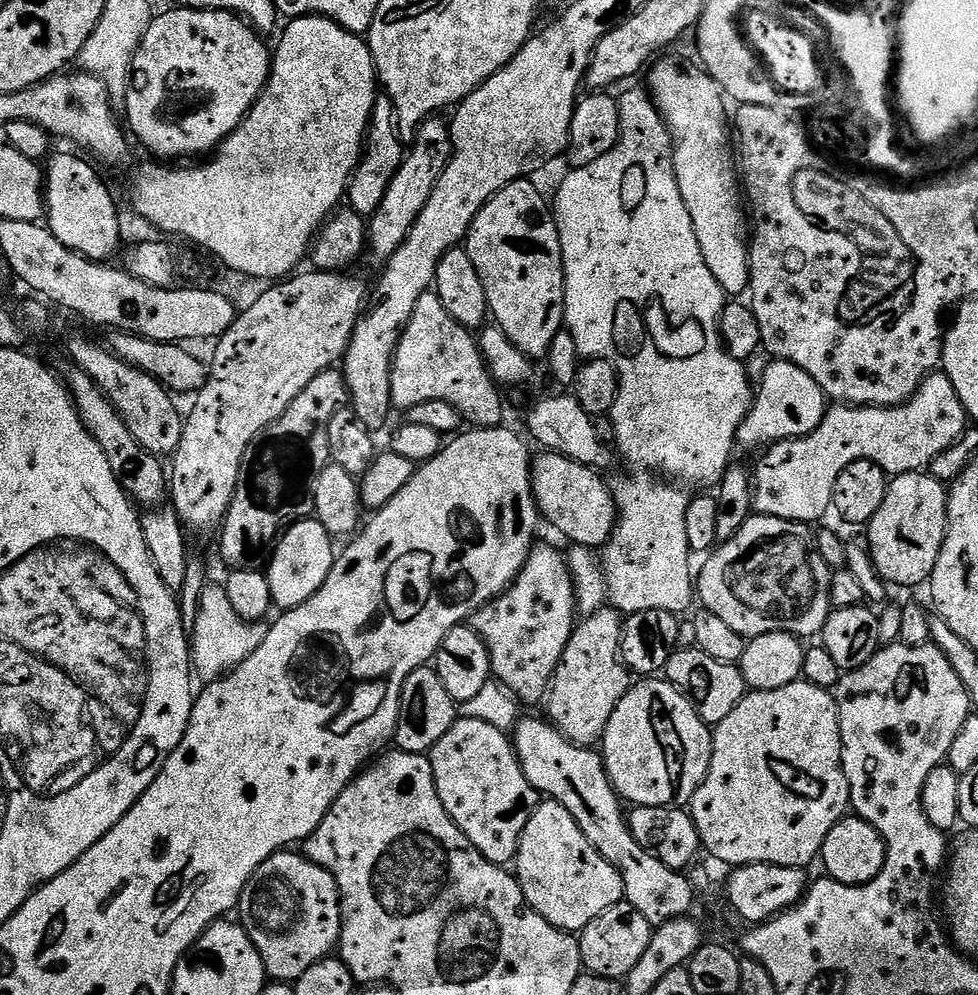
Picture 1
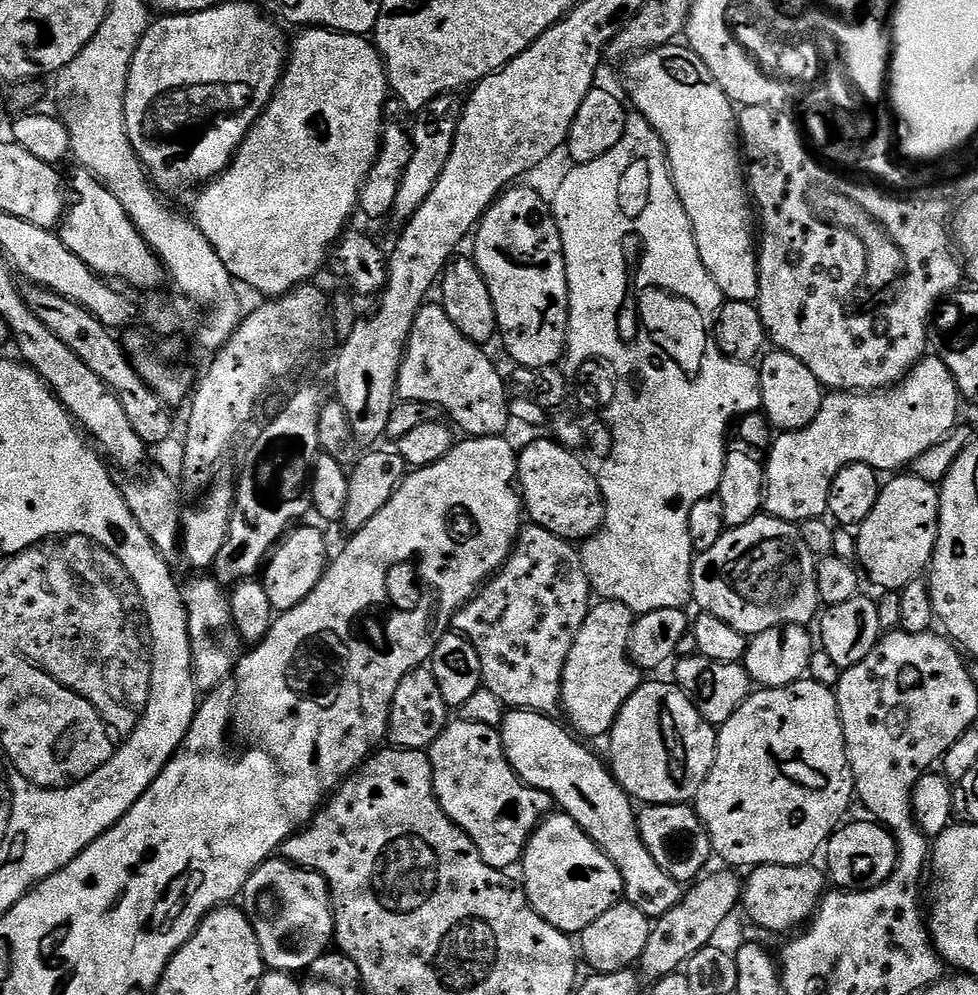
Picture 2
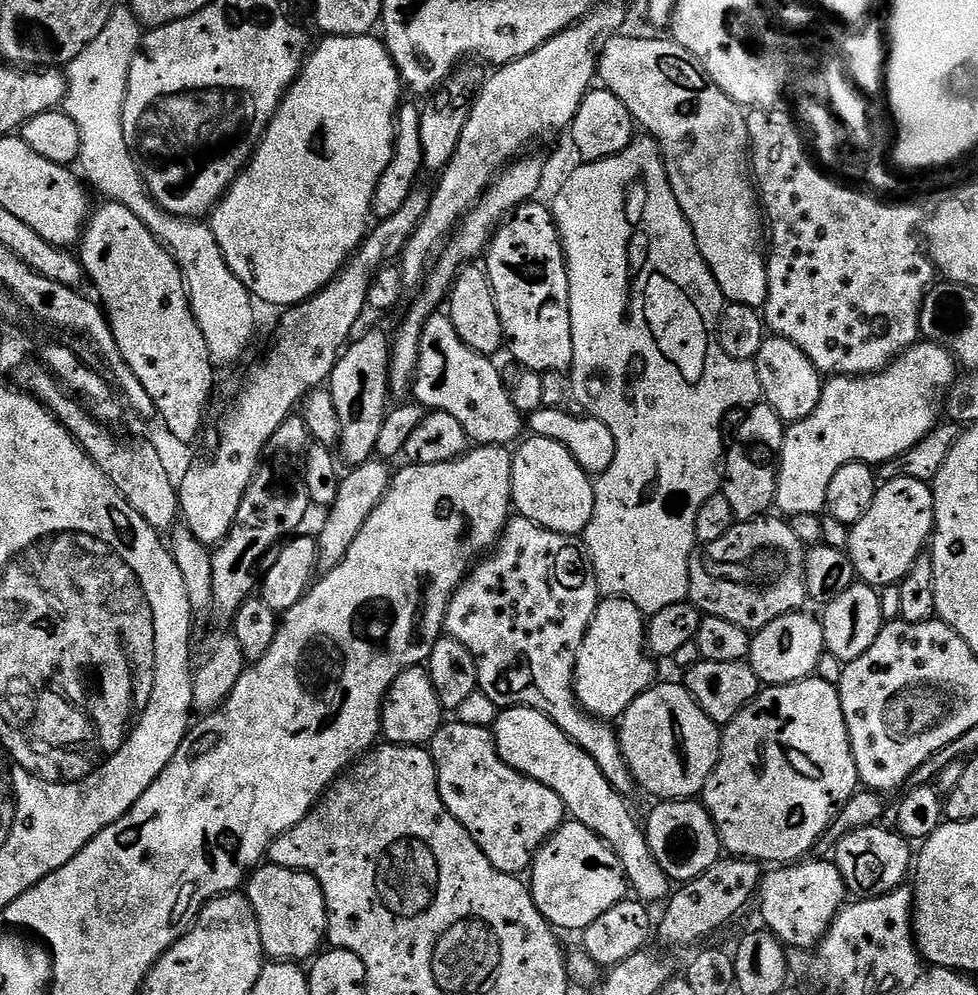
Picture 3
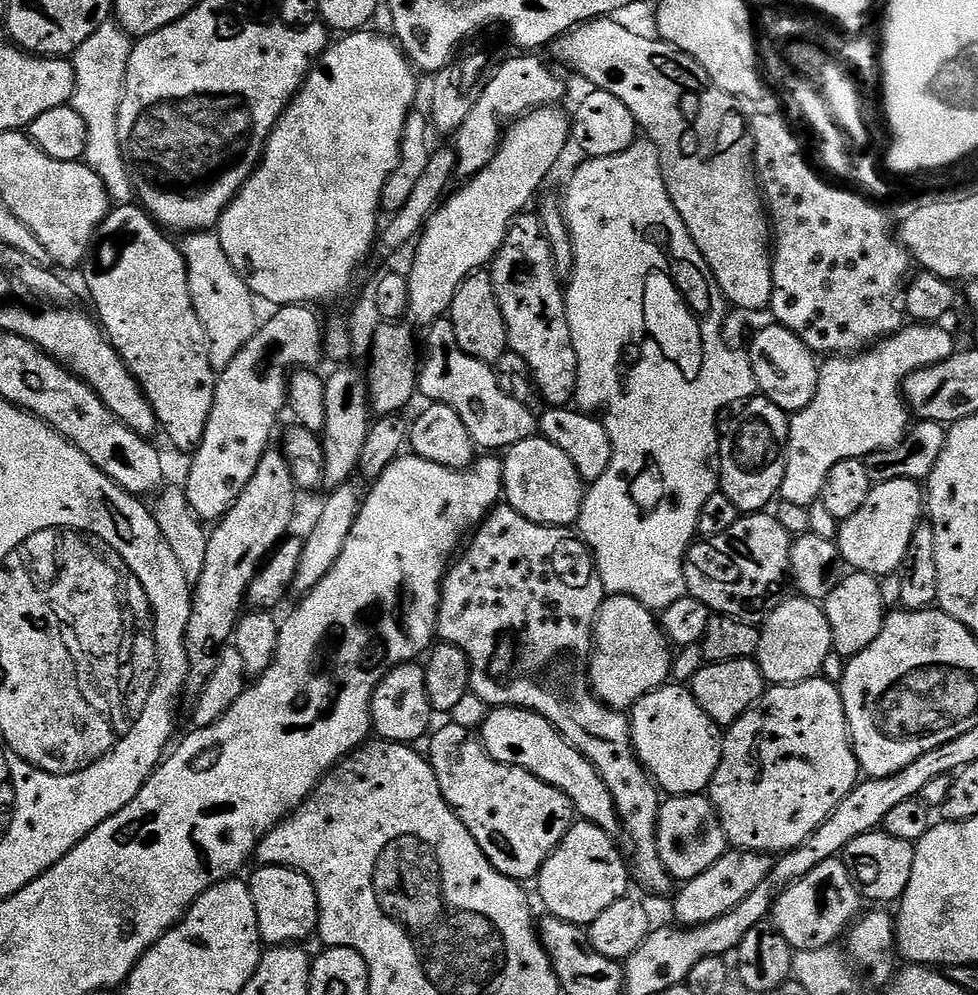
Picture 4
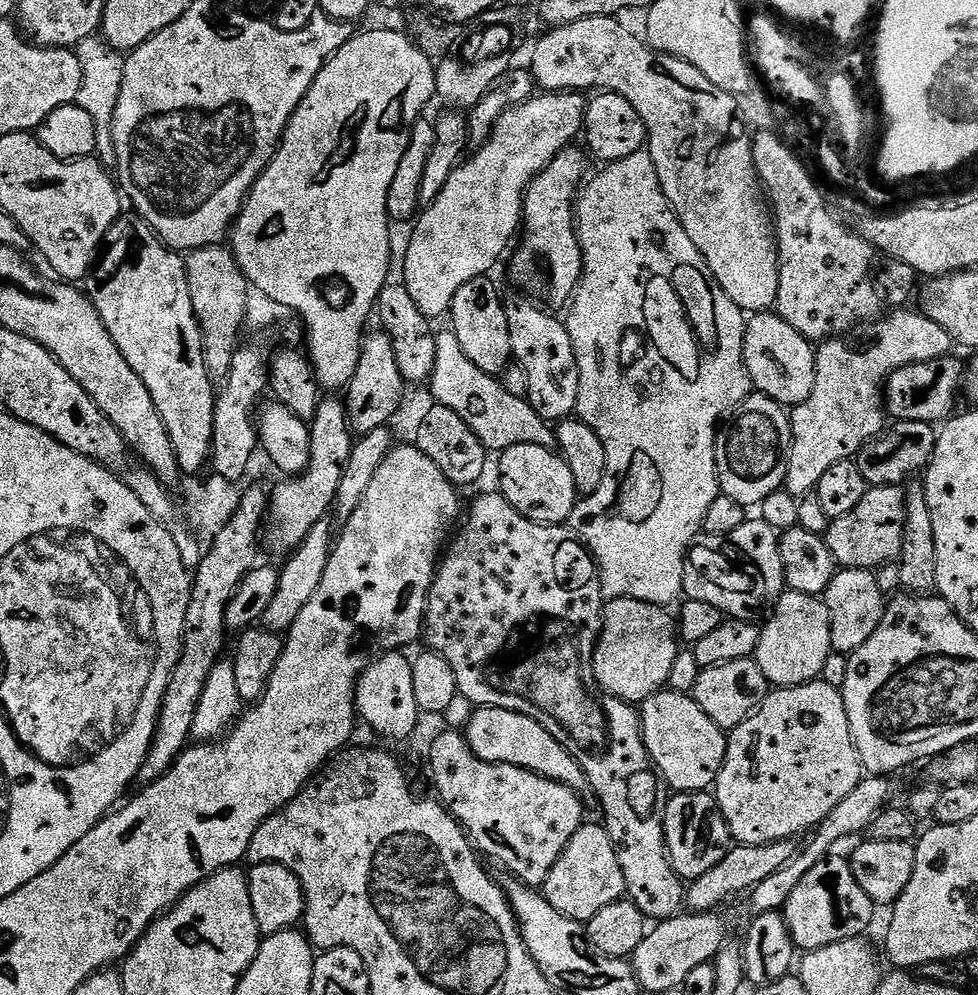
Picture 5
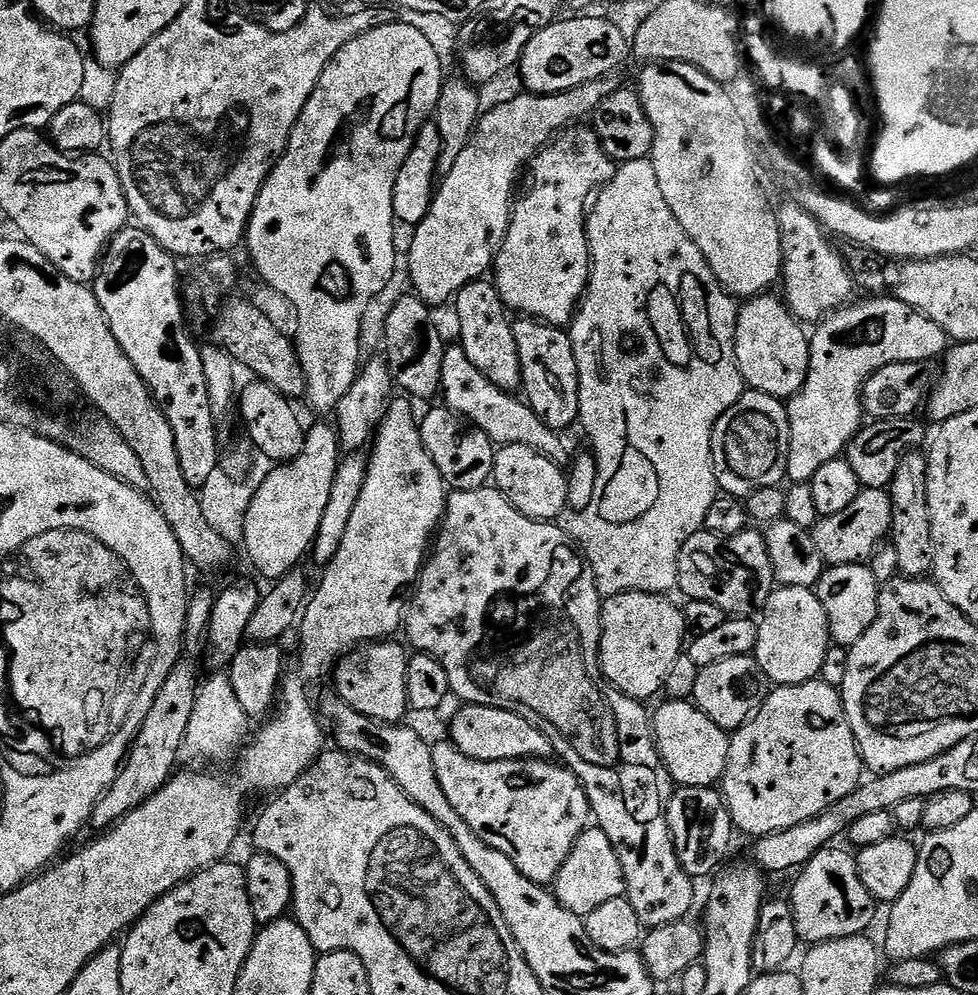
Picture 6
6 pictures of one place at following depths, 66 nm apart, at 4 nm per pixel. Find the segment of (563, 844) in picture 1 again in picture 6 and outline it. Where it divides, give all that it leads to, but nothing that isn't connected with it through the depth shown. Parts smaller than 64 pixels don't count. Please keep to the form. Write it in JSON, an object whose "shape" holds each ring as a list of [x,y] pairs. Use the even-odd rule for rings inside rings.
{"shape":[[[598,826],[585,828],[574,850],[570,852],[570,858],[555,878],[554,895],[557,902],[575,916],[583,918],[590,914],[590,910],[598,910],[598,906],[625,895],[625,892],[622,862],[610,838],[606,838],[606,834]]]}

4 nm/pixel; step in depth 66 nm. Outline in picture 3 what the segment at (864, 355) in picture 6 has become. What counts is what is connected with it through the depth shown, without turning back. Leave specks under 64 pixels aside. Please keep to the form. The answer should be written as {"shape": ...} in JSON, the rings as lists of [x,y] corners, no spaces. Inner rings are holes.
{"shape":[[[917,342],[908,347],[902,355],[897,356],[891,364],[882,372],[876,372],[873,376],[834,376],[823,381],[820,389],[820,397],[818,398],[818,406],[814,406],[814,410],[805,420],[798,420],[789,423],[784,430],[784,441],[782,442],[782,450],[776,470],[776,503],[777,509],[781,508],[785,517],[791,518],[798,514],[814,514],[820,516],[825,511],[824,503],[826,502],[826,490],[830,486],[830,478],[834,478],[834,474],[838,474],[838,470],[842,470],[842,466],[846,466],[850,462],[862,462],[873,466],[883,466],[889,460],[896,460],[902,454],[906,454],[906,450],[910,450],[914,446],[918,446],[918,442],[922,442],[922,438],[926,438],[932,433],[933,428],[938,423],[936,417],[936,399],[943,397],[948,389],[956,383],[958,379],[958,365],[952,357],[952,353],[947,347],[940,342]]]}

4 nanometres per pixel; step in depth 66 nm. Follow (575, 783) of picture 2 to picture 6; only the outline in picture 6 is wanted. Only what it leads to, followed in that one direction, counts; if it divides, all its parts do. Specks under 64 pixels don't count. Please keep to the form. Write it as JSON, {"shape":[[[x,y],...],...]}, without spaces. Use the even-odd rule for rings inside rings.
{"shape":[[[464,704],[450,725],[451,743],[457,750],[469,756],[471,760],[482,762],[498,762],[499,760],[537,760],[553,755],[552,744],[526,718],[514,714],[510,710],[491,708],[481,704]]]}

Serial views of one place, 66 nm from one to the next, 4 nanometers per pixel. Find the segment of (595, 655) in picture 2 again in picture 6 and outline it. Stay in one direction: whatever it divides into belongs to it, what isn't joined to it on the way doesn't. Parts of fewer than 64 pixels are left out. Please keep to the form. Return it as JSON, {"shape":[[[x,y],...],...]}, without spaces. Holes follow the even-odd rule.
{"shape":[[[623,592],[607,597],[600,610],[600,669],[604,678],[622,694],[641,702],[664,692],[666,674],[686,652],[684,635],[689,635],[690,629],[683,607],[668,599],[672,598],[658,592]]]}

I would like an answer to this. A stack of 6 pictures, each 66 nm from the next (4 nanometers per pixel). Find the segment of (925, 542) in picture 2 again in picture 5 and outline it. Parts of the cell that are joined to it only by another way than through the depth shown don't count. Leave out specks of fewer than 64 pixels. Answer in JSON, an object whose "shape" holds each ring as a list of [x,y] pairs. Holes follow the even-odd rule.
{"shape":[[[900,486],[869,487],[862,502],[858,502],[858,506],[854,506],[854,510],[850,510],[850,514],[842,514],[842,518],[829,523],[823,538],[828,544],[830,554],[841,569],[876,570],[899,557],[904,537],[905,495],[905,489]]]}

